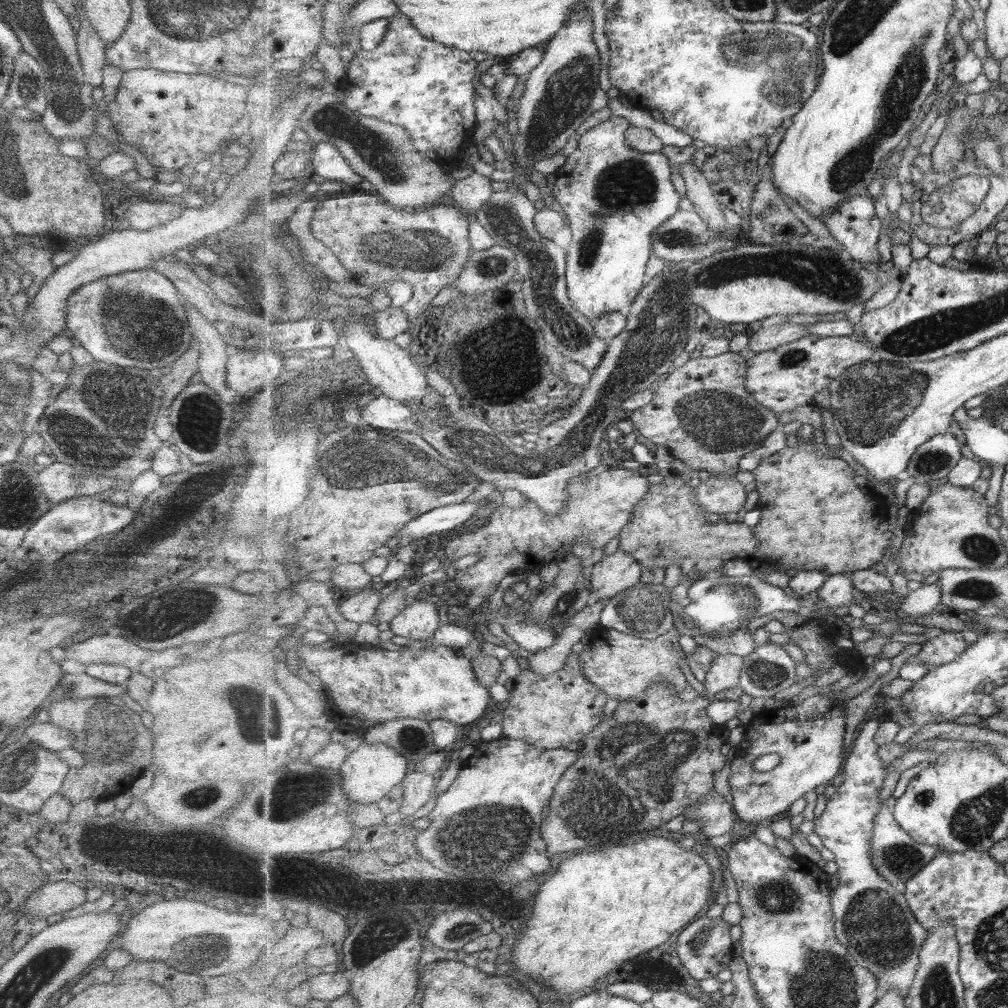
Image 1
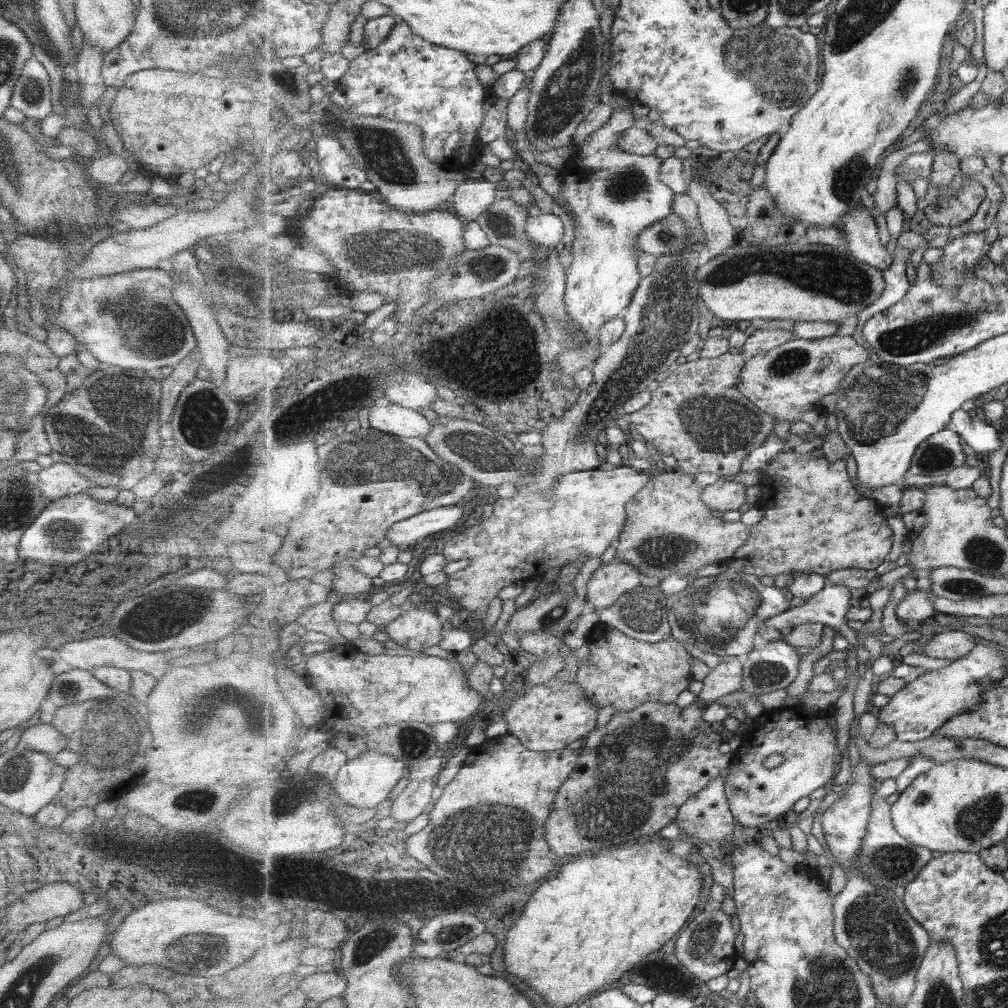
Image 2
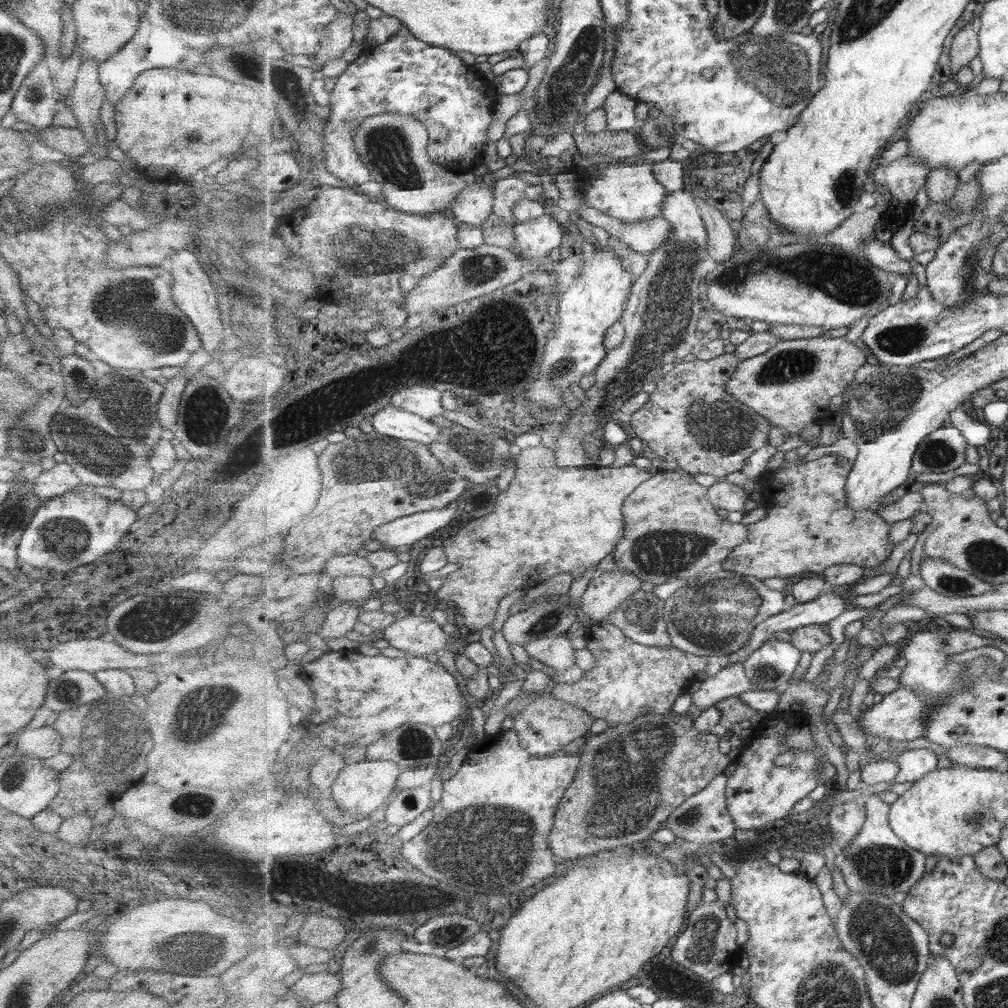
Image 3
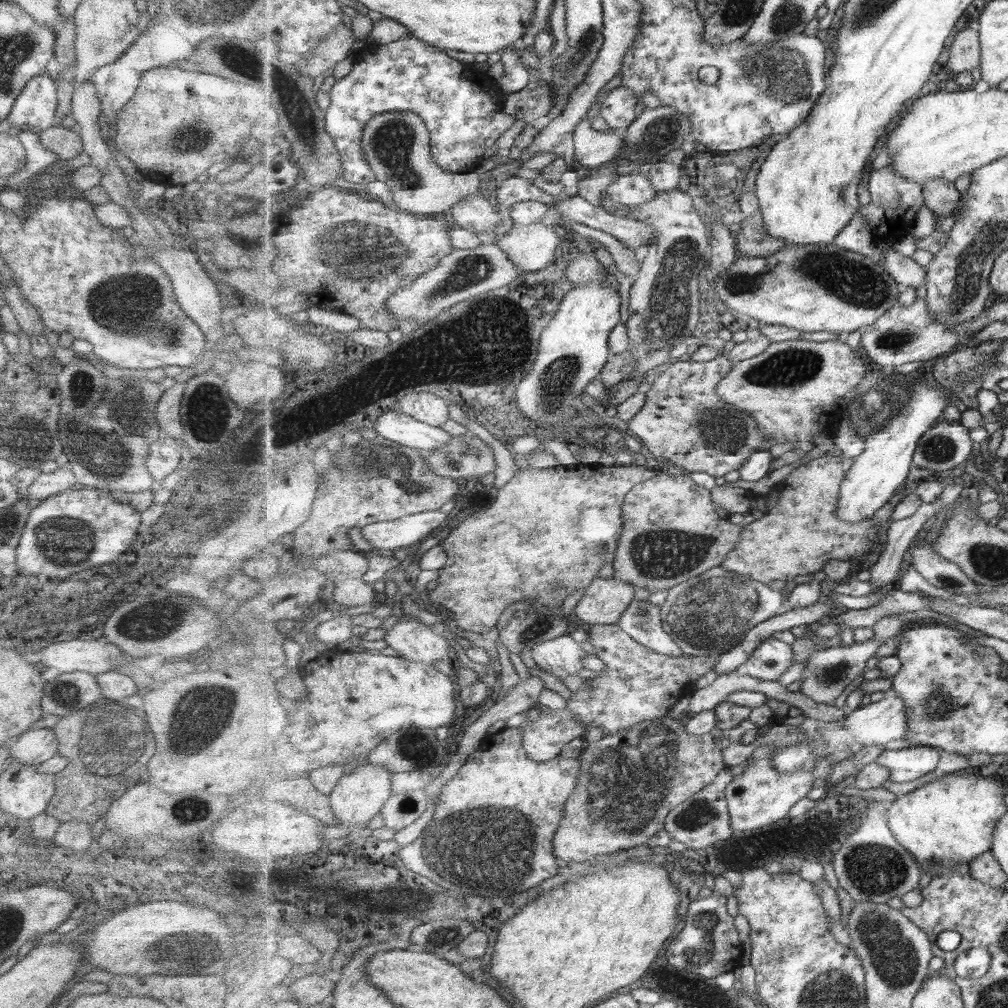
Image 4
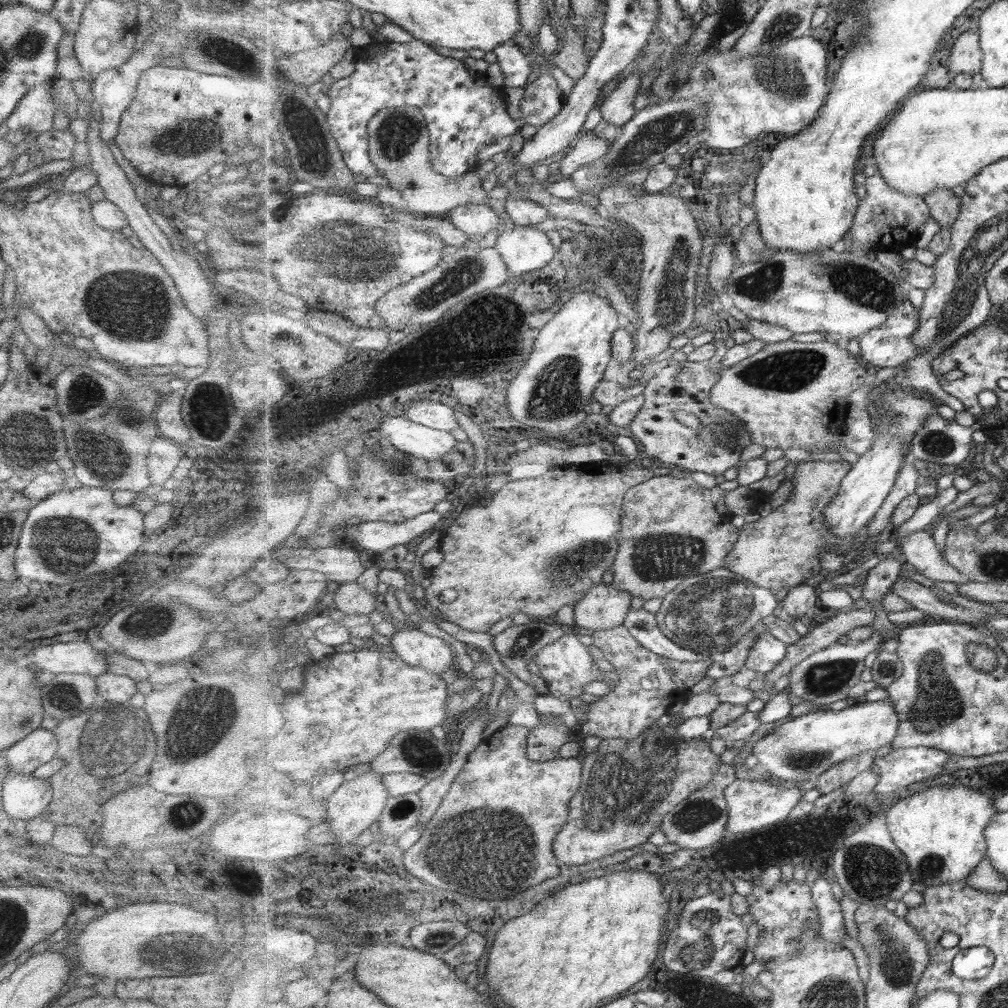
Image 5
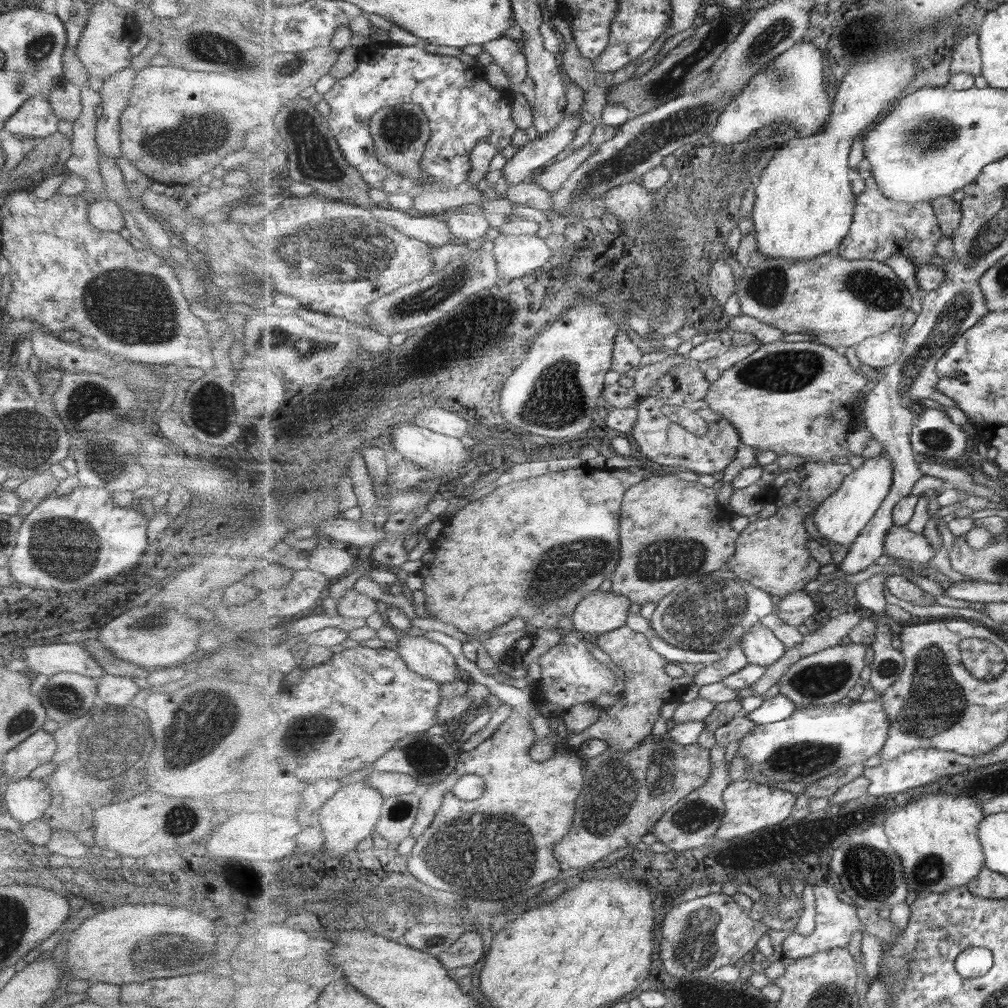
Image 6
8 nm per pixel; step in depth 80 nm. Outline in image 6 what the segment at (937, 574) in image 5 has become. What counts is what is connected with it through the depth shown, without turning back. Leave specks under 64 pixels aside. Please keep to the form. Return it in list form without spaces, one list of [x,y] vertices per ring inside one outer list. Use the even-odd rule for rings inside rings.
[[[893,525],[884,540],[884,554],[911,560],[915,563],[931,562],[935,550],[922,533],[915,533],[903,525]]]

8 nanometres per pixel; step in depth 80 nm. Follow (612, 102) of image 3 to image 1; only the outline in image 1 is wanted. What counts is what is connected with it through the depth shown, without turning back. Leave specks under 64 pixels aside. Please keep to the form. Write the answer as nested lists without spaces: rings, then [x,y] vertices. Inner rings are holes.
[[[613,116],[607,122],[600,126],[589,130],[584,136],[579,137],[578,148],[573,151],[566,160],[566,163],[555,172],[556,182],[553,188],[553,194],[555,200],[560,204],[567,218],[567,223],[570,226],[570,232],[572,240],[568,246],[568,270],[566,272],[568,292],[570,293],[570,299],[572,300],[573,306],[582,312],[588,320],[593,322],[598,318],[601,318],[608,312],[617,312],[625,306],[629,306],[639,296],[639,293],[646,286],[648,277],[645,275],[647,272],[647,262],[649,262],[649,256],[654,254],[654,249],[651,246],[653,240],[653,234],[666,223],[675,213],[679,211],[682,198],[677,192],[677,188],[671,182],[671,176],[673,176],[672,168],[674,159],[669,159],[665,154],[660,153],[643,153],[631,148],[631,144],[627,138],[627,132],[630,130],[631,124],[627,118],[623,116]]]

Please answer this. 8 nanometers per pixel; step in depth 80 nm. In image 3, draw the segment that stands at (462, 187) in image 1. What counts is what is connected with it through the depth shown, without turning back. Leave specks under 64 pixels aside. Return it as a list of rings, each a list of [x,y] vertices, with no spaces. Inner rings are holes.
[[[483,182],[461,190],[461,194],[452,203],[449,213],[456,217],[456,220],[468,224],[469,226],[481,226],[490,217],[495,204],[494,186],[491,188]]]

